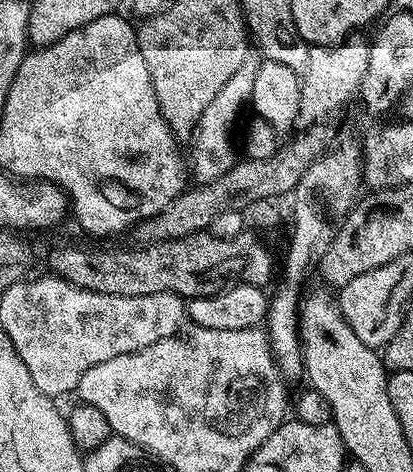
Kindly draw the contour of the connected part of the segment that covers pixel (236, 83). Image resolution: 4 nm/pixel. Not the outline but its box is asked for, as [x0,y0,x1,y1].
[190,56,261,184]

